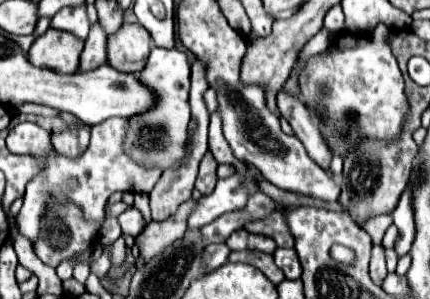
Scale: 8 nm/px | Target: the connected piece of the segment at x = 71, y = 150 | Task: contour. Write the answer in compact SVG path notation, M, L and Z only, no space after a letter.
M63 114L61 118L65 120L65 124L69 128L63 134L53 136L53 146L55 146L57 154L61 154L65 158L77 158L89 146L89 126L79 122L73 114Z

